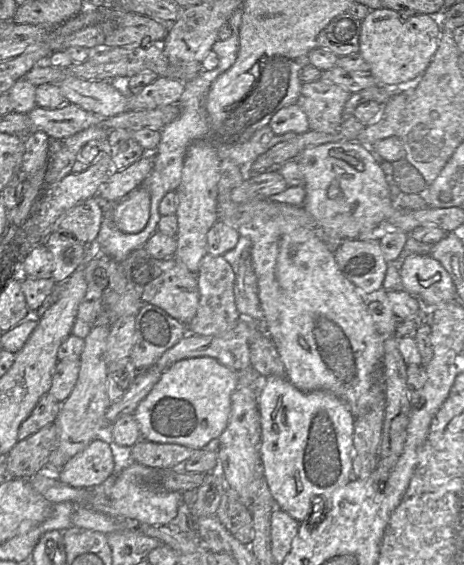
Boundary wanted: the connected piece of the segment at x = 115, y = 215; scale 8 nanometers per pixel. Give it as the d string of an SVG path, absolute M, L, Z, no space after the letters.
M141 185L110 208L110 220L121 232L139 233L148 223L150 205L150 194Z

